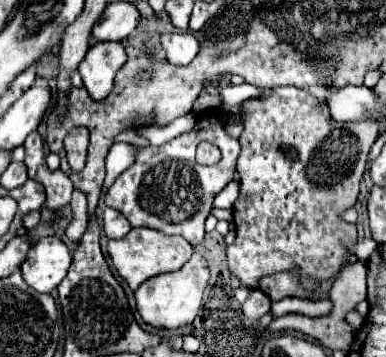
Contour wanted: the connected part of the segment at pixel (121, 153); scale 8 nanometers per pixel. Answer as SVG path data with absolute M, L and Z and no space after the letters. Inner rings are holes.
M117 142L110 148L105 160L106 176L102 193L106 194L117 176L131 166L135 161L135 150L131 144Z

